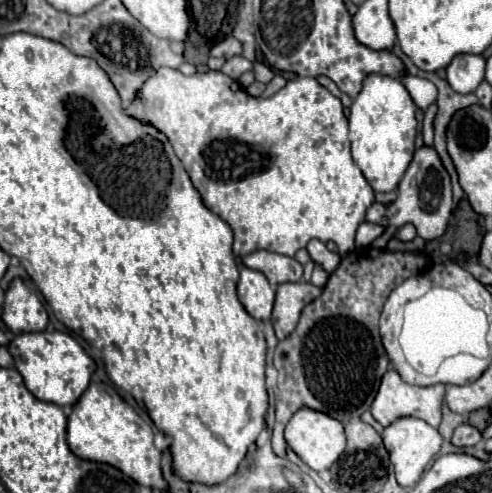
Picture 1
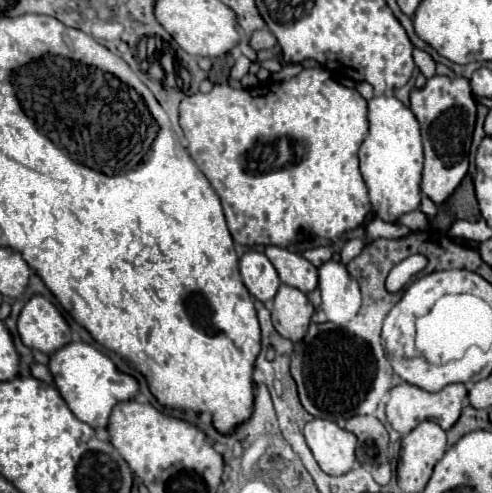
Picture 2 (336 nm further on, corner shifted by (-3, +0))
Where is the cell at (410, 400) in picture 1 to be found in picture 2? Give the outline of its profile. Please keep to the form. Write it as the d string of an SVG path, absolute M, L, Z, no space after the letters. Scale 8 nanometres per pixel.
M400 383L390 391L390 399L386 403L386 417L388 423L392 425L394 431L398 431L400 435L410 433L420 421L434 421L438 423L442 429L450 429L456 419L460 417L460 409L462 409L462 399L466 397L468 389L462 383L456 385L446 385L442 391L438 393L428 393L420 387L414 387L410 383Z

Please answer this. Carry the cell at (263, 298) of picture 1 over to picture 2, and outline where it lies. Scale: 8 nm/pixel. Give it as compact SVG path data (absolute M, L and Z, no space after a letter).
M248 251L242 255L240 275L242 275L242 283L246 285L248 293L262 303L274 299L280 287L280 277L276 269L268 261L268 257L258 251Z

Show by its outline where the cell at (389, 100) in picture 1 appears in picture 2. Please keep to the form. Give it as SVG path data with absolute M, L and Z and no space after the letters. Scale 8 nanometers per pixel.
M380 95L368 101L368 135L360 145L360 171L368 187L372 211L386 223L396 223L404 213L420 207L420 173L422 173L422 139L420 125L400 99Z

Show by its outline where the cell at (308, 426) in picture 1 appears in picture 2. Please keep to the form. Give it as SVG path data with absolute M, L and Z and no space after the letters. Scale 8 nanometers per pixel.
M312 419L304 427L304 439L324 473L344 475L352 469L356 461L354 433L348 433L326 419Z

